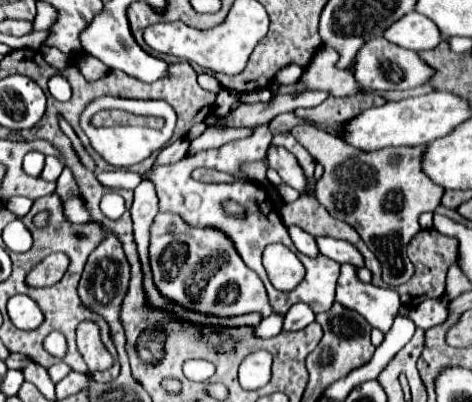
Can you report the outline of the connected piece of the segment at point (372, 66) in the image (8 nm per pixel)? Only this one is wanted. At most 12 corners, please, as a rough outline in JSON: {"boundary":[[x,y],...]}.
{"boundary":[[372,39],[356,55],[360,91],[412,89],[436,71],[416,51]]}

